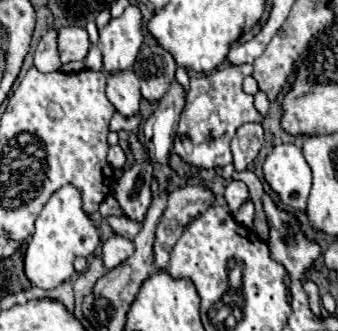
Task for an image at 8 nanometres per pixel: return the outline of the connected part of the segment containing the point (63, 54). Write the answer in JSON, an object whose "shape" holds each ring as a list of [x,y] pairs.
{"shape":[[[67,26],[57,30],[57,48],[61,62],[73,62],[83,60],[89,52],[89,36],[85,28],[79,26]]]}

